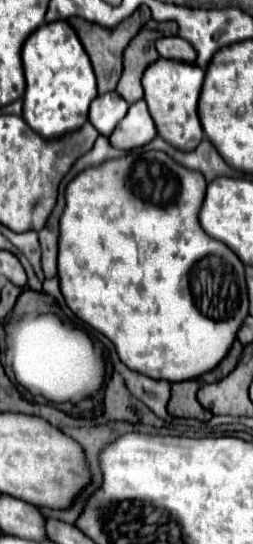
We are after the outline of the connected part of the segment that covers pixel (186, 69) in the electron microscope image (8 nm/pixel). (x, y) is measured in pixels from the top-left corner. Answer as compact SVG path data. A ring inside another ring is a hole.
M158 59L142 75L144 101L148 103L148 111L154 119L158 135L168 141L176 149L196 149L202 141L204 131L198 119L198 95L202 89L204 71L196 63L184 63L174 59Z

